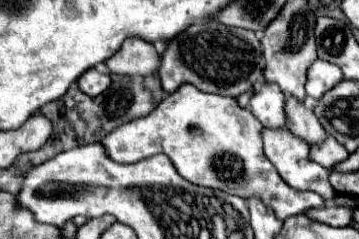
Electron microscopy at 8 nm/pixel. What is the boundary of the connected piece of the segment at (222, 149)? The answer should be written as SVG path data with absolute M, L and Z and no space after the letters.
M182 85L176 93L168 95L150 115L128 121L126 125L120 125L112 133L108 133L102 139L102 147L104 147L106 155L118 163L136 163L144 157L164 153L170 157L172 165L176 167L180 177L184 177L186 181L200 185L200 187L210 187L210 189L234 193L242 199L260 197L270 209L274 209L274 213L282 221L292 217L292 215L306 213L308 209L324 207L324 201L322 201L322 197L318 197L318 193L306 193L306 191L290 189L290 185L286 185L278 177L278 171L274 169L274 165L270 165L270 161L266 161L266 155L262 153L260 133L262 133L262 123L248 109L238 107L236 99L228 99L228 97L222 97L216 93L204 93L192 85Z

